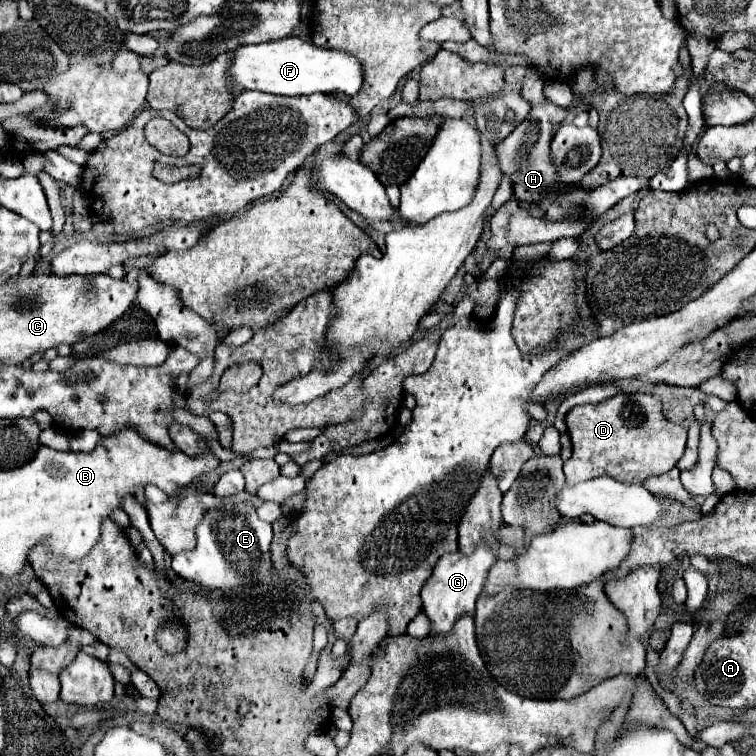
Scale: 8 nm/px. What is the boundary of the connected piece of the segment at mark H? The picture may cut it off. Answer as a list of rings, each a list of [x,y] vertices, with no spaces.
[[[581,69],[577,73],[573,91],[575,91],[575,101],[569,109],[557,107],[553,103],[545,103],[545,105],[535,105],[527,119],[515,127],[515,131],[505,137],[501,143],[495,145],[495,157],[499,161],[499,167],[503,171],[503,175],[511,177],[513,183],[513,197],[519,203],[529,203],[535,205],[543,211],[541,219],[547,221],[559,221],[559,217],[571,217],[571,213],[583,213],[583,201],[587,199],[585,195],[589,193],[589,189],[583,189],[581,185],[567,185],[563,181],[559,181],[559,177],[555,175],[555,165],[551,165],[551,137],[553,131],[557,129],[557,125],[561,125],[561,121],[571,113],[571,109],[577,109],[581,103],[581,95],[583,93],[595,93],[597,91],[597,83],[591,81],[593,75],[589,75],[591,69]]]

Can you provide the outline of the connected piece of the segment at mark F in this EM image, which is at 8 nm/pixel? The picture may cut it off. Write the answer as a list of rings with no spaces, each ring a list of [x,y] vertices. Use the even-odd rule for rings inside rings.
[[[285,37],[271,43],[235,49],[229,75],[243,89],[265,91],[273,95],[313,95],[333,91],[355,95],[363,85],[363,67],[353,55],[321,49],[309,41],[303,41],[301,37]]]

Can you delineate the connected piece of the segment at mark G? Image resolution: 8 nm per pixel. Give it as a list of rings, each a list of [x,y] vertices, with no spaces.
[[[479,543],[479,547],[467,557],[459,551],[455,551],[455,553],[443,555],[437,561],[433,575],[427,579],[427,583],[421,589],[423,613],[431,621],[431,633],[429,635],[433,635],[433,637],[445,635],[445,633],[449,633],[449,629],[455,625],[455,621],[459,617],[475,613],[475,601],[481,595],[487,573],[495,561],[497,561],[497,557],[493,555],[491,547],[487,547],[485,543]]]

